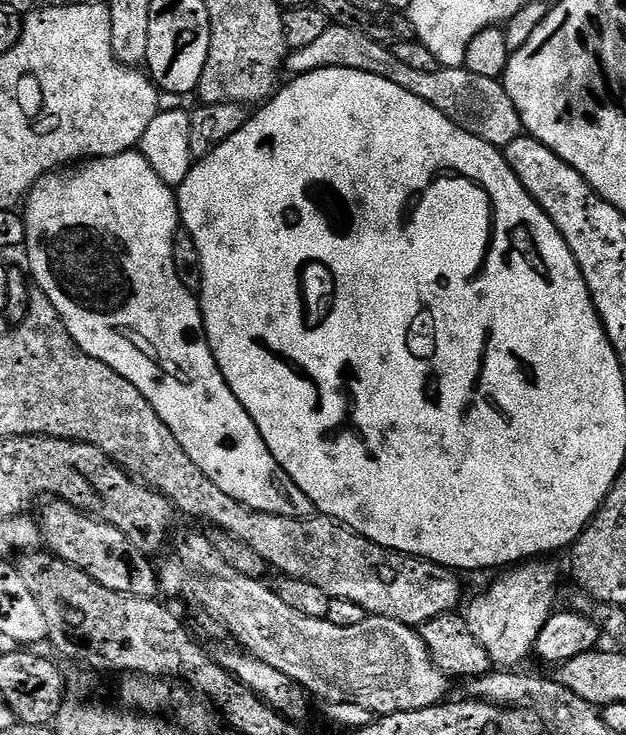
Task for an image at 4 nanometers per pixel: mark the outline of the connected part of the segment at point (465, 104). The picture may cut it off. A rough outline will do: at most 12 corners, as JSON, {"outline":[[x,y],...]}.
{"outline":[[351,23],[289,51],[303,74],[381,76],[501,150],[524,132],[497,77],[413,70]]}

